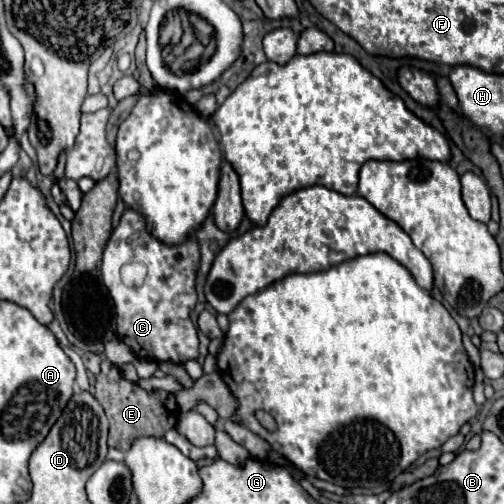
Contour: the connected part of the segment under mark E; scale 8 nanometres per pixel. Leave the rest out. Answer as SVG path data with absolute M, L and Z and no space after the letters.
M96 377L96 395L94 395L100 405L106 411L106 417L110 421L110 437L108 437L108 445L116 447L120 451L128 451L128 447L132 445L134 439L138 437L162 437L168 429L172 429L176 425L176 417L178 417L178 405L172 393L166 391L144 391L140 387L136 387L132 381L124 379L120 381L120 385L108 385L108 381L104 381L104 389L100 389L100 377Z

